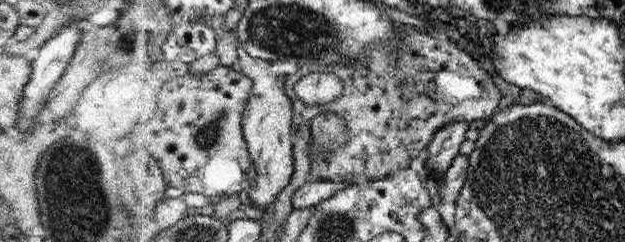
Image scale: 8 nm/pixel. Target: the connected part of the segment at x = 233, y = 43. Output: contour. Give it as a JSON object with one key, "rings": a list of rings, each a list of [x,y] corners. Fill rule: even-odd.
{"rings":[[[237,30],[223,33],[218,40],[218,55],[221,64],[233,67],[248,74],[256,81],[253,88],[251,100],[244,118],[245,136],[249,142],[249,150],[253,156],[253,162],[257,164],[259,176],[257,185],[250,190],[250,198],[259,208],[268,209],[269,206],[277,202],[279,194],[291,184],[293,174],[295,174],[295,158],[293,157],[294,132],[293,129],[293,100],[285,92],[284,76],[269,74],[269,68],[273,60],[263,60],[263,58],[253,58],[245,48]]]}

